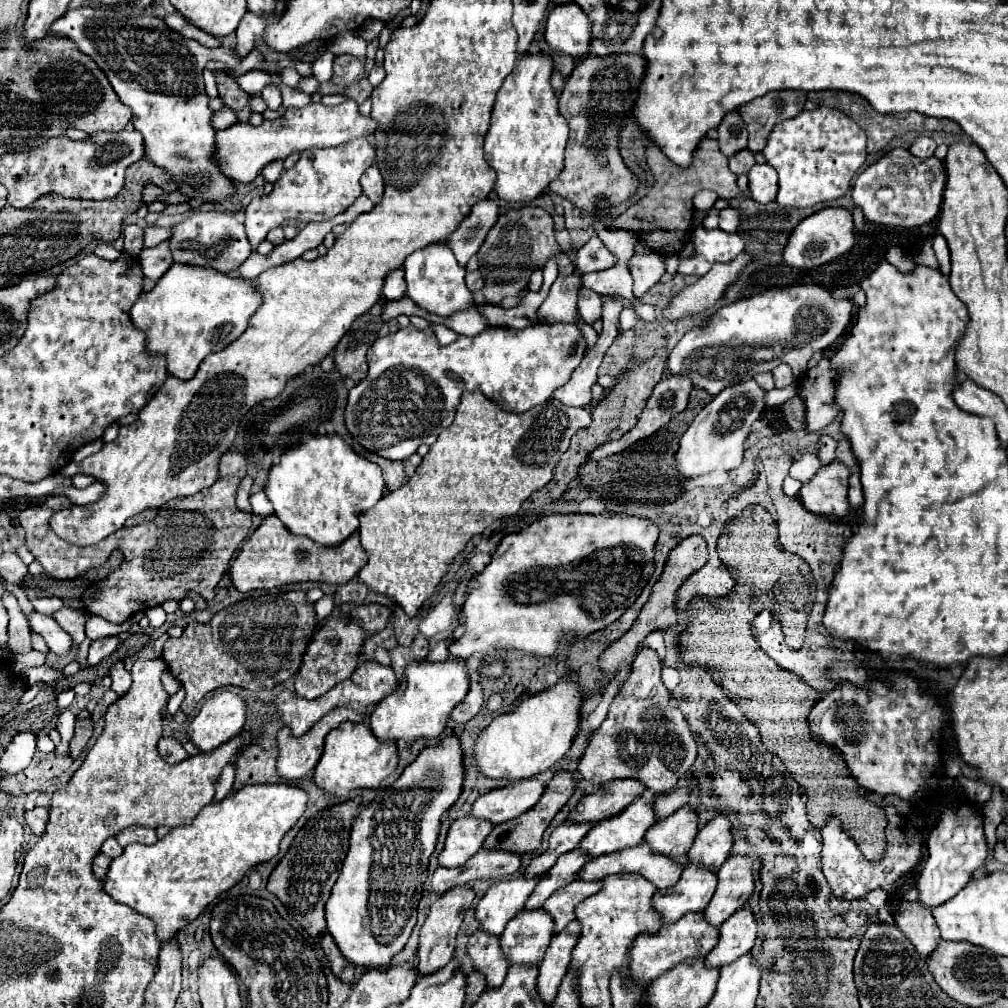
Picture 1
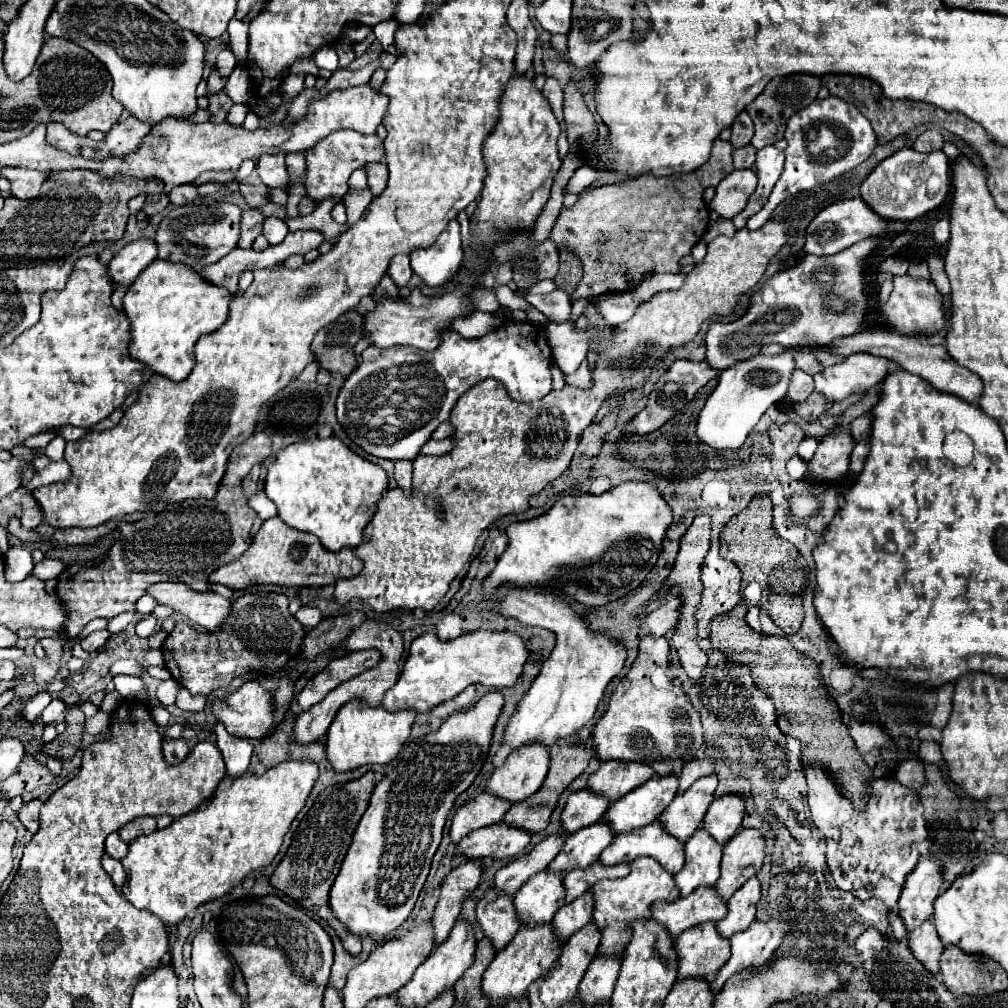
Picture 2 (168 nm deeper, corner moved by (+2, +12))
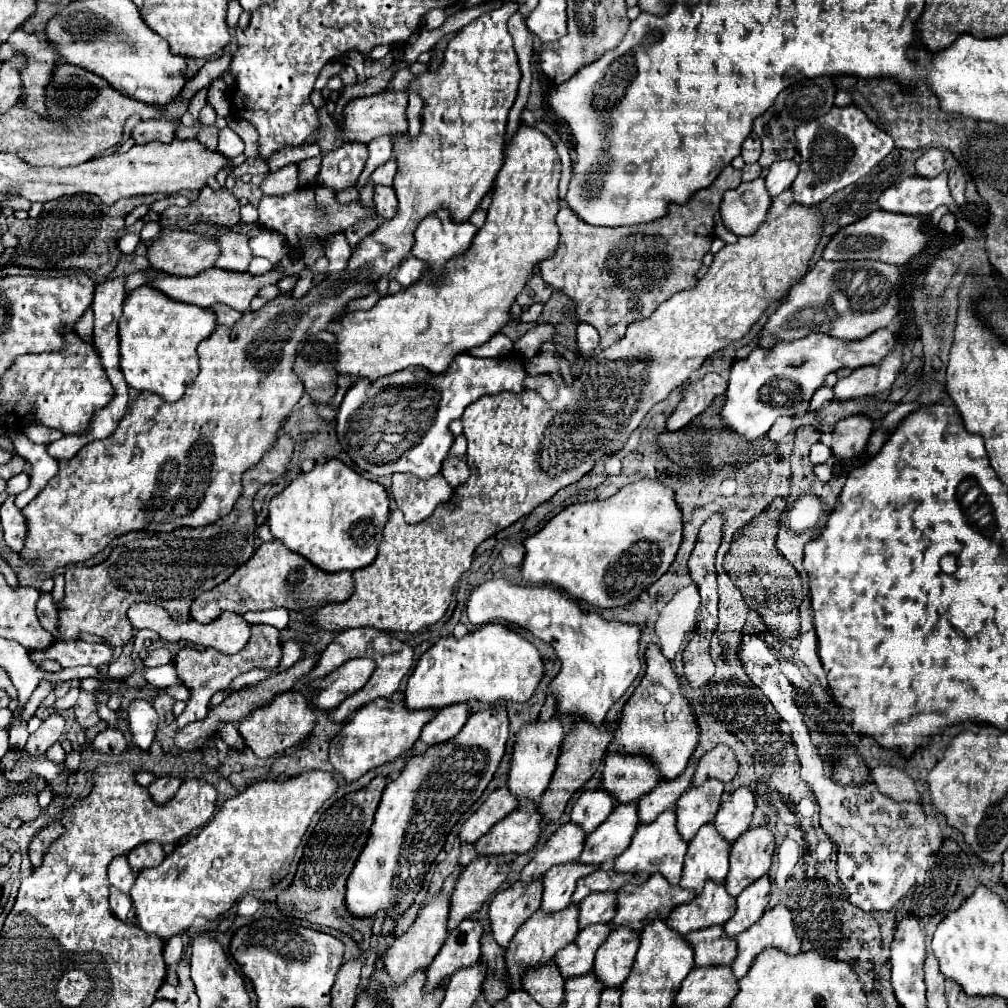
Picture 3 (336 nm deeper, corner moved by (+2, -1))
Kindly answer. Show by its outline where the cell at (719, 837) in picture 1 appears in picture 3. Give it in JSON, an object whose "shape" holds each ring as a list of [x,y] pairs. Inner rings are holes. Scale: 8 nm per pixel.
{"shape":[[[742,786],[738,790],[734,790],[720,804],[720,810],[712,824],[724,840],[734,842],[742,832],[748,830],[752,812],[754,812],[754,794]]]}

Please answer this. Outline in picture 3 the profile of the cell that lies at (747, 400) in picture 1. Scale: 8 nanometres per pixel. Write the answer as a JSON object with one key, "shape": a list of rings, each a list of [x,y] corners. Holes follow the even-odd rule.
{"shape":[[[884,328],[858,342],[844,342],[826,334],[808,334],[806,338],[794,342],[776,344],[770,352],[756,348],[748,358],[732,364],[720,420],[732,434],[746,440],[756,440],[770,430],[776,418],[804,414],[808,410],[808,400],[812,398],[814,390],[822,386],[826,374],[846,366],[860,368],[878,364],[886,354],[892,352],[894,346],[896,336]]]}

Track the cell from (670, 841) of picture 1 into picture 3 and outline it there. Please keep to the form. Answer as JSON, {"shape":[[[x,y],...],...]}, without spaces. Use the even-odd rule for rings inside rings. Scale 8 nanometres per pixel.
{"shape":[[[712,778],[706,780],[702,786],[690,788],[686,790],[686,794],[682,794],[682,798],[676,804],[676,826],[686,842],[694,838],[700,826],[714,820],[722,792],[724,792],[724,784]]]}

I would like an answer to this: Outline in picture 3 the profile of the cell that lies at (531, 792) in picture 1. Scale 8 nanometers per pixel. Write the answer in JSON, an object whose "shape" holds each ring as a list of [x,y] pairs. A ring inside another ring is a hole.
{"shape":[[[550,718],[544,724],[540,724],[540,722],[528,724],[518,734],[516,744],[514,744],[512,762],[510,762],[508,790],[520,802],[538,800],[544,794],[544,790],[548,788],[552,774],[556,770],[556,758],[558,758],[558,750],[560,750],[560,744],[562,744],[562,736],[564,736],[564,730],[562,730],[562,724],[560,724],[558,718]]]}

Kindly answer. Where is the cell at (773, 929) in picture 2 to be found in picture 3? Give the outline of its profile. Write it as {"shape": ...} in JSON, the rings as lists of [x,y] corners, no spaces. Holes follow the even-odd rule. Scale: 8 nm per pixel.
{"shape":[[[778,904],[766,910],[764,916],[754,926],[750,926],[750,930],[738,934],[736,942],[738,956],[730,966],[736,978],[742,978],[748,972],[754,958],[766,948],[776,948],[786,954],[800,952],[800,938],[796,936],[794,922],[786,904]]]}

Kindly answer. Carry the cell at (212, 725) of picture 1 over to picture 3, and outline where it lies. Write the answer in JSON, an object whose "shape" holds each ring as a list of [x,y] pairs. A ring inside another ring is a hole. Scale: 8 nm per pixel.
{"shape":[[[288,690],[284,694],[274,696],[268,704],[262,704],[252,714],[248,714],[238,724],[238,732],[244,738],[246,746],[250,746],[258,758],[270,758],[288,748],[300,746],[304,742],[304,738],[312,732],[314,722],[316,722],[316,718],[312,714],[310,704],[302,696],[302,692]]]}

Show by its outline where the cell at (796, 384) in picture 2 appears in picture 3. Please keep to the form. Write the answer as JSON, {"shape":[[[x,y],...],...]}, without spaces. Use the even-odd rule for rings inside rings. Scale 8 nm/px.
{"shape":[[[822,386],[820,390],[816,390],[816,394],[810,398],[810,412],[816,412],[824,402],[832,400],[832,388]]]}

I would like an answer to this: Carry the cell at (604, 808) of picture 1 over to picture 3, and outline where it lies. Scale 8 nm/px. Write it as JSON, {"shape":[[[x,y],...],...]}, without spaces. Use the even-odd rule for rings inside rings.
{"shape":[[[608,752],[604,758],[602,788],[620,804],[638,802],[660,782],[658,770],[646,758],[626,758]]]}

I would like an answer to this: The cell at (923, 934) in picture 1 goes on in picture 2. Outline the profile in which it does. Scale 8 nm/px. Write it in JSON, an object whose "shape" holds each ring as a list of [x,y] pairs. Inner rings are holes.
{"shape":[[[926,921],[918,929],[914,929],[908,935],[908,945],[910,945],[914,957],[918,957],[918,961],[922,961],[922,965],[930,973],[934,973],[934,975],[940,973],[940,955],[942,955],[944,945],[942,945],[932,921]]]}

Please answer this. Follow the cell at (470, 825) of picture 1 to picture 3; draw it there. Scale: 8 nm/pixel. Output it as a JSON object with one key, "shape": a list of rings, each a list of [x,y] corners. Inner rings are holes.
{"shape":[[[506,788],[494,790],[490,798],[462,824],[460,840],[474,844],[480,836],[484,836],[494,824],[504,820],[516,808],[518,808],[518,800]]]}

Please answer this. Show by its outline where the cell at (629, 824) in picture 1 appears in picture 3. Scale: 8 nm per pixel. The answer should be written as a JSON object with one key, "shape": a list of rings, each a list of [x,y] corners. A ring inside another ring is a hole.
{"shape":[[[690,764],[678,778],[670,782],[660,782],[642,802],[638,802],[638,824],[650,824],[654,822],[662,812],[672,810],[676,806],[676,800],[690,788],[690,780],[696,772],[696,764]]]}

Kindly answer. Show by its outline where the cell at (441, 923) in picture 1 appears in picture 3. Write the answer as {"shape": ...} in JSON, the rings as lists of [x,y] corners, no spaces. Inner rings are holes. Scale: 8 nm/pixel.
{"shape":[[[474,858],[464,868],[450,894],[448,930],[454,930],[464,918],[480,910],[488,896],[504,884],[508,872],[508,858]]]}

